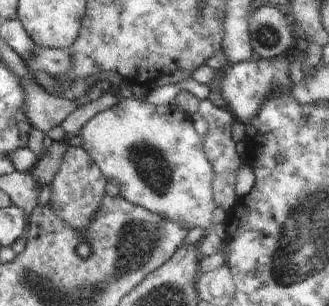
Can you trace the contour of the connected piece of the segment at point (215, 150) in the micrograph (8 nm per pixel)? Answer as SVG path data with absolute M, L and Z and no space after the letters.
M208 98L199 100L199 112L208 123L208 131L204 136L203 150L206 159L212 166L214 172L212 179L212 199L218 207L224 207L226 211L231 209L237 201L236 179L238 171L246 163L250 165L251 159L245 161L239 156L236 142L232 137L232 128L235 118L228 108L220 108L214 105Z

